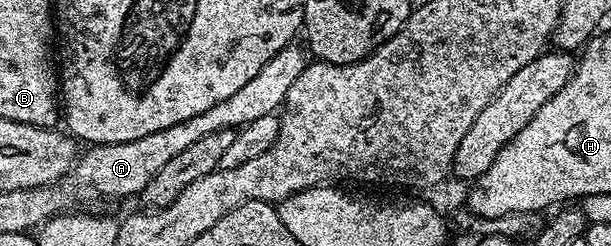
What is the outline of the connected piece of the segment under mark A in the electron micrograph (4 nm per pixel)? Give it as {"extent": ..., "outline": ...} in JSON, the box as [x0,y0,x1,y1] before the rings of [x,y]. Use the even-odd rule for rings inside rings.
{"extent":[69,45,309,199],"outline":[[[292,45],[281,49],[251,78],[246,85],[241,85],[233,97],[225,97],[225,101],[217,101],[213,109],[205,109],[205,113],[197,113],[197,117],[189,117],[189,121],[181,121],[181,125],[171,125],[169,129],[161,129],[158,133],[149,133],[149,137],[137,137],[137,141],[121,141],[120,143],[96,143],[86,148],[87,152],[76,158],[69,179],[87,191],[96,191],[99,195],[112,195],[115,199],[123,199],[126,195],[138,196],[181,153],[188,145],[201,141],[201,137],[209,137],[209,133],[230,131],[249,125],[249,121],[257,121],[266,115],[276,114],[287,99],[290,87],[297,77],[306,69],[309,55],[302,46]]]}

